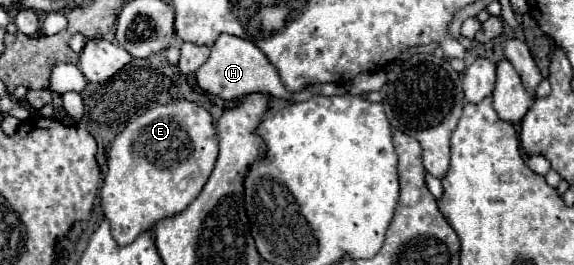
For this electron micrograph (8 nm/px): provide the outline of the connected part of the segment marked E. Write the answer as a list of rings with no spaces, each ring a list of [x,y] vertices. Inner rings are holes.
[[[175,101],[157,105],[131,121],[113,141],[109,151],[109,171],[101,189],[103,213],[111,223],[113,239],[129,245],[139,233],[151,229],[157,221],[181,213],[203,189],[217,159],[217,131],[211,113],[193,101]]]

